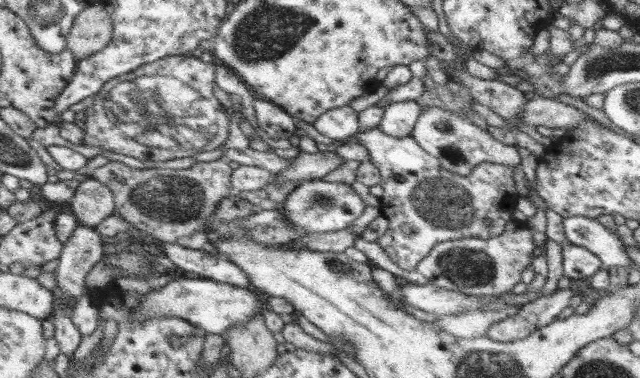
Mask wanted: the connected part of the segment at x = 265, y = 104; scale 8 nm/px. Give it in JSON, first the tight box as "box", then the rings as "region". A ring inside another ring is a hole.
{"box":[253,98,296,140],"region":[[[255,98],[253,109],[255,109],[255,121],[259,129],[273,140],[289,140],[294,134],[296,127],[293,118],[278,105],[265,99]]]}

